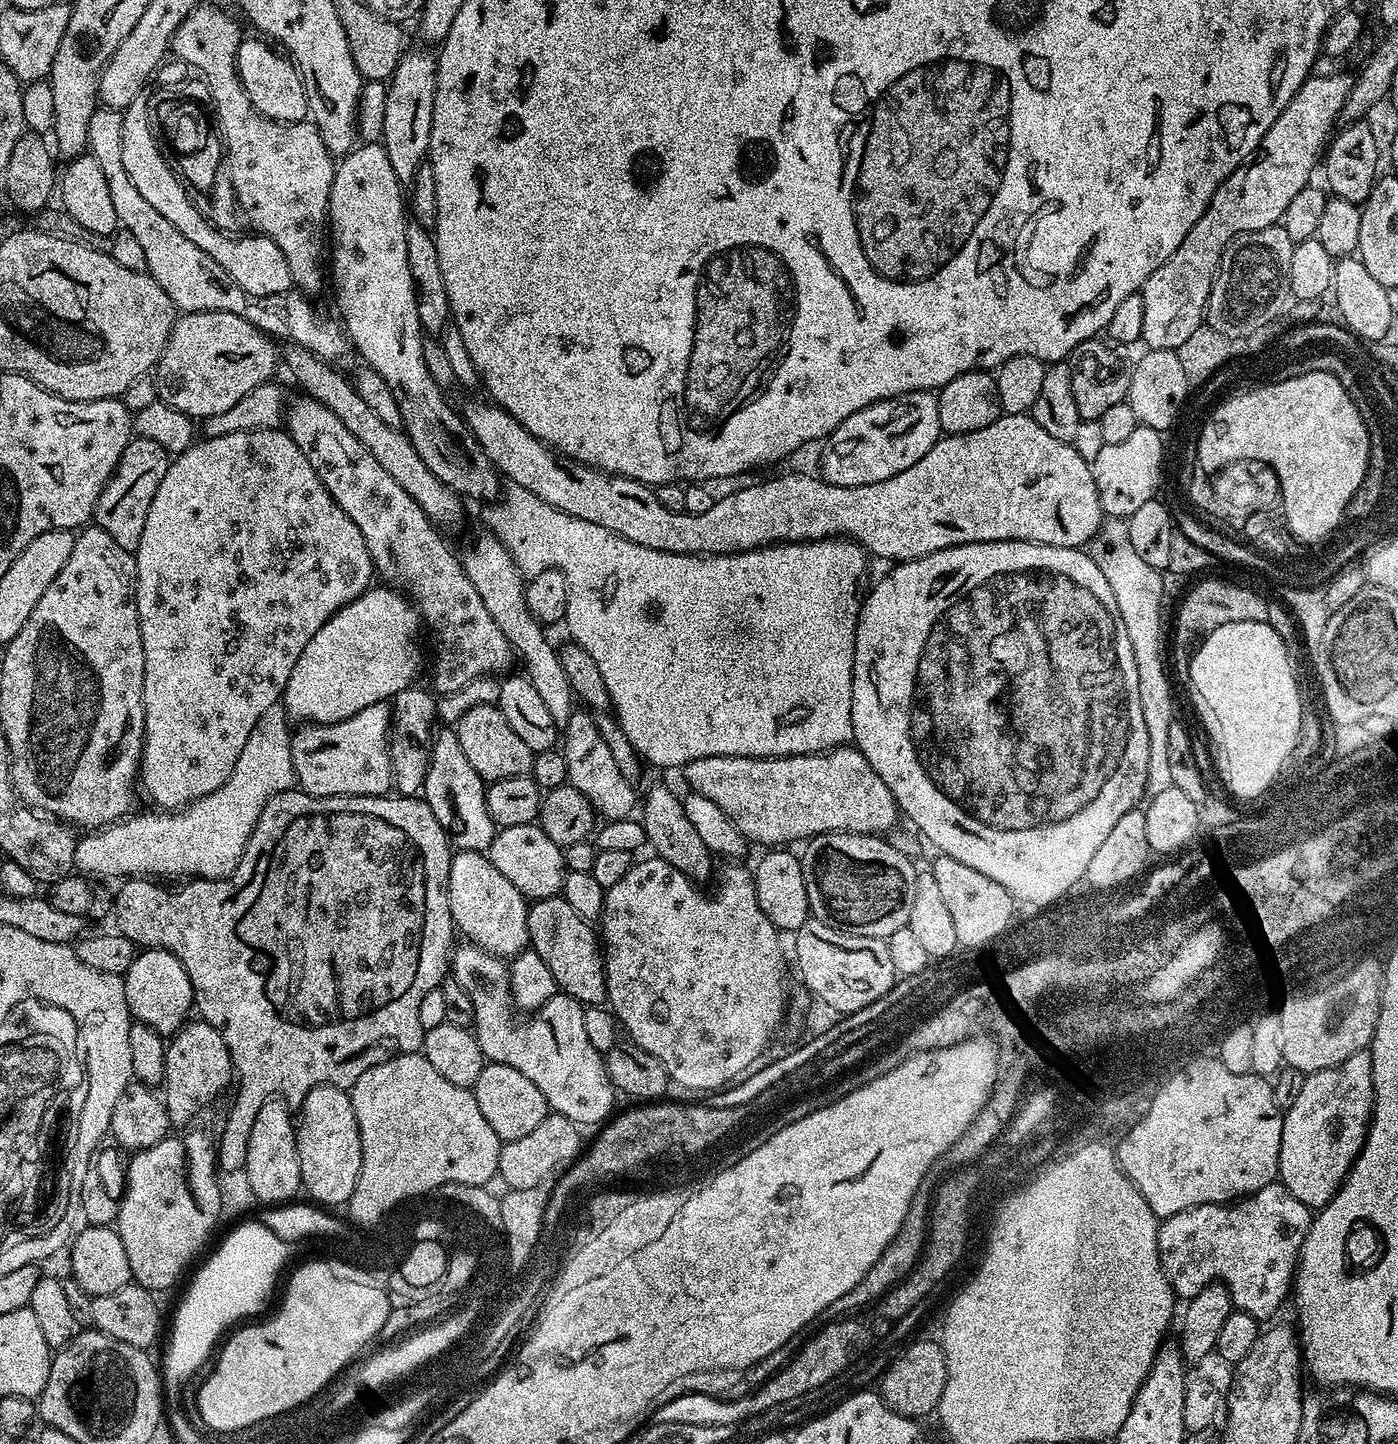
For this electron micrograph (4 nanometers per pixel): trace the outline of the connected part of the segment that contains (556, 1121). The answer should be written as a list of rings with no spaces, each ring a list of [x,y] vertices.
[[[549,1114],[546,1118],[542,1118],[542,1122],[538,1122],[538,1126],[534,1126],[534,1130],[530,1130],[530,1134],[526,1134],[526,1138],[514,1138],[501,1143],[500,1157],[498,1158],[499,1176],[506,1178],[508,1189],[514,1190],[529,1189],[532,1186],[538,1186],[539,1183],[548,1177],[555,1177],[561,1169],[571,1164],[573,1160],[581,1155],[580,1132],[581,1129],[570,1118]]]

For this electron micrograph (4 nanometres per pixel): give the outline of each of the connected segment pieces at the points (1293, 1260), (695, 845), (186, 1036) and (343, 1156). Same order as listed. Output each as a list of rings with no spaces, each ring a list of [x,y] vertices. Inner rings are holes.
[[[1279,1182],[1235,1202],[1194,1206],[1159,1221],[1160,1265],[1181,1301],[1187,1302],[1207,1284],[1219,1282],[1228,1288],[1235,1311],[1268,1322],[1293,1291],[1300,1247],[1313,1215],[1313,1209],[1298,1202]]]
[[[656,784],[645,796],[643,793],[642,808],[643,804],[642,823],[647,847],[649,849],[652,847],[656,851],[653,853],[659,859],[670,862],[674,870],[686,874],[693,882],[704,882],[700,880],[710,879],[712,863],[714,863],[713,854],[706,846],[706,842],[702,842],[698,830],[694,830],[690,818],[686,818],[683,799],[679,795],[676,797],[666,785]]]
[[[202,1019],[185,1023],[179,1032],[167,1041],[165,1072],[162,1083],[162,1099],[168,1114],[168,1123],[173,1129],[184,1130],[199,1112],[204,1112],[234,1080],[230,1050],[222,1042],[222,1034]]]
[[[319,1084],[306,1094],[302,1105],[304,1121],[299,1121],[296,1129],[296,1149],[300,1163],[300,1183],[303,1191],[309,1192],[311,1199],[320,1206],[332,1204],[347,1205],[350,1194],[354,1194],[354,1186],[358,1182],[358,1174],[362,1166],[362,1142],[358,1118],[354,1114],[351,1095],[345,1089],[335,1088],[333,1084]]]

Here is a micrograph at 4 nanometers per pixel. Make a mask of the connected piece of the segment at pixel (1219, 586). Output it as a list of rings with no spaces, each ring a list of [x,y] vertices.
[[[1203,580],[1196,582],[1201,584],[1194,585],[1185,594],[1184,601],[1176,612],[1176,652],[1180,656],[1187,657],[1193,645],[1218,630],[1218,626],[1226,626],[1230,622],[1267,624],[1272,619],[1273,605],[1254,589],[1247,588],[1244,584],[1231,584],[1228,580]]]

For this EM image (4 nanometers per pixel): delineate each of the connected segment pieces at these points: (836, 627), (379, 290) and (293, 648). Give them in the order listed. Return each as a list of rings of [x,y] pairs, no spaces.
[[[509,483],[503,489],[502,499],[492,507],[494,508],[488,516],[488,524],[490,526],[489,529],[493,533],[524,532],[524,528],[512,528],[512,524],[516,524],[516,516],[524,516],[524,512],[520,512],[520,508],[532,508],[532,512],[528,512],[528,520],[548,520],[548,524],[556,524],[556,528],[560,528],[560,532],[592,532],[592,556],[588,556],[588,560],[592,560],[592,572],[588,572],[588,568],[580,568],[580,576],[576,576],[576,572],[572,572],[572,581],[568,583],[568,615],[566,617],[566,625],[568,624],[568,632],[570,634],[568,636],[584,647],[589,652],[590,657],[594,658],[595,665],[598,666],[598,671],[602,674],[602,679],[606,684],[606,690],[609,691],[611,711],[616,719],[620,721],[622,730],[626,734],[626,738],[630,738],[634,750],[639,752],[647,763],[649,760],[650,763],[657,764],[660,768],[677,767],[676,769],[679,769],[681,766],[694,762],[698,758],[710,758],[711,756],[762,756],[765,758],[774,756],[814,756],[827,754],[833,748],[847,745],[852,740],[852,675],[854,674],[856,619],[860,617],[860,606],[862,603],[860,583],[864,580],[864,571],[868,568],[868,560],[870,561],[869,553],[865,552],[856,541],[847,538],[833,538],[830,540],[810,540],[799,544],[769,544],[763,548],[751,548],[749,552],[727,552],[725,556],[683,556],[682,554],[666,554],[662,550],[650,550],[646,546],[638,546],[626,538],[606,530],[602,526],[594,526],[594,522],[582,522],[578,518],[568,516],[564,512],[561,514],[560,520],[556,520],[556,508],[543,504],[541,500],[537,500],[534,494],[530,494],[530,490],[526,490],[517,484]]]
[[[381,143],[357,145],[347,153],[336,167],[335,180],[331,186],[329,204],[330,227],[330,280],[336,283],[336,304],[340,307],[339,319],[351,347],[360,351],[367,367],[372,368],[390,386],[402,414],[403,431],[408,433],[418,458],[430,466],[430,474],[446,486],[450,486],[461,498],[472,500],[497,499],[502,488],[502,477],[493,468],[490,458],[472,436],[463,415],[444,401],[445,393],[430,378],[430,370],[424,357],[424,338],[418,322],[416,287],[410,274],[410,262],[406,258],[406,198],[402,196],[403,185],[394,174],[390,158]]]
[[[259,428],[249,432],[200,438],[185,452],[179,453],[169,463],[166,478],[162,478],[157,492],[154,493],[154,502],[150,502],[150,514],[146,514],[146,527],[142,530],[142,542],[138,542],[138,550],[134,555],[136,558],[136,609],[140,619],[142,654],[144,655],[144,755],[140,757],[138,784],[143,795],[145,792],[156,803],[157,809],[179,810],[194,803],[198,798],[218,790],[218,786],[222,786],[228,781],[234,770],[234,762],[238,762],[238,754],[242,754],[242,746],[246,746],[246,738],[250,738],[250,730],[254,730],[258,718],[262,718],[262,714],[266,710],[270,710],[270,706],[281,703],[286,682],[290,682],[290,670],[294,670],[294,662],[298,662],[302,650],[306,650],[306,645],[310,643],[310,638],[314,638],[314,634],[318,634],[318,630],[322,630],[322,626],[339,608],[346,607],[350,601],[357,600],[363,592],[368,591],[374,580],[374,569],[368,547],[362,538],[362,530],[358,530],[358,526],[354,526],[354,522],[338,506],[338,502],[334,502],[334,498],[326,490],[326,486],[318,478],[318,474],[314,474],[314,466],[310,466],[306,454],[302,454],[302,450],[298,450],[298,446],[288,437],[287,431],[274,428]]]

